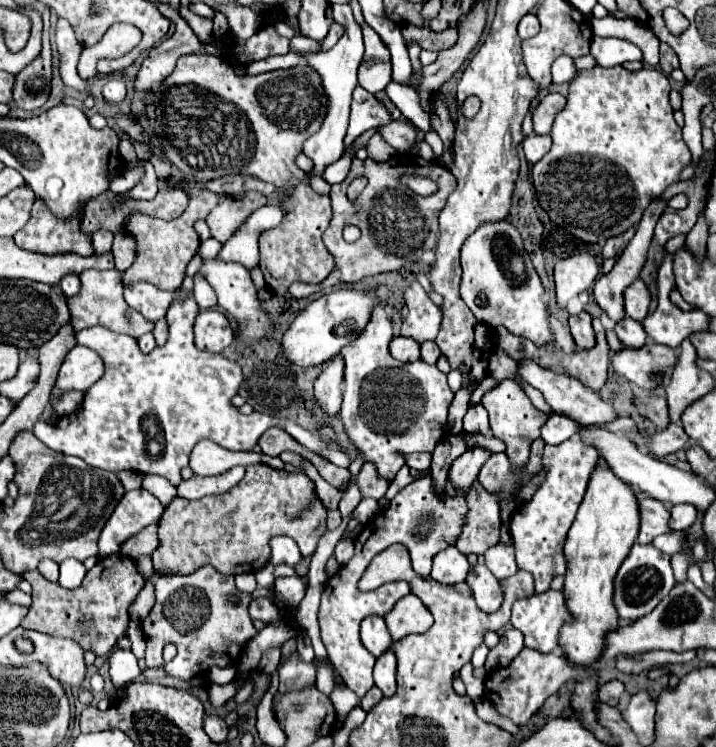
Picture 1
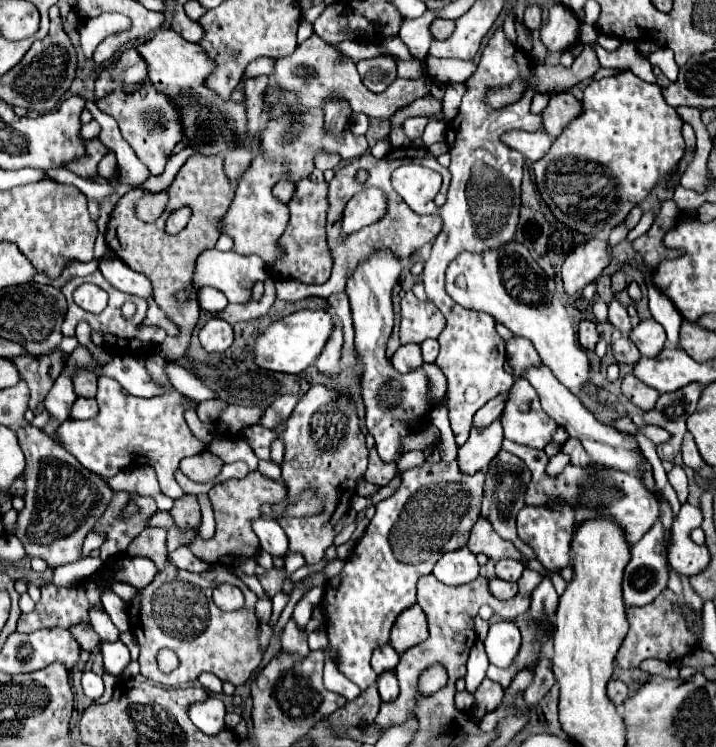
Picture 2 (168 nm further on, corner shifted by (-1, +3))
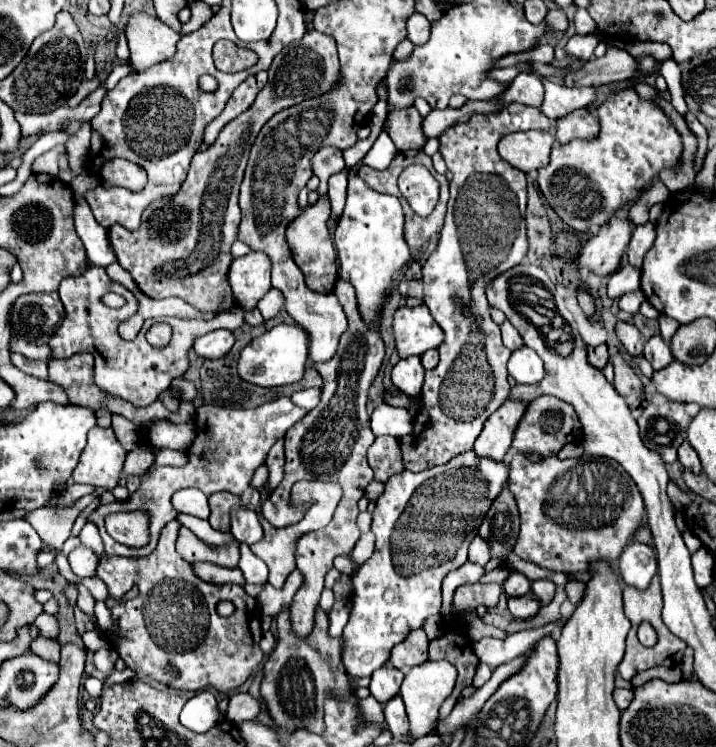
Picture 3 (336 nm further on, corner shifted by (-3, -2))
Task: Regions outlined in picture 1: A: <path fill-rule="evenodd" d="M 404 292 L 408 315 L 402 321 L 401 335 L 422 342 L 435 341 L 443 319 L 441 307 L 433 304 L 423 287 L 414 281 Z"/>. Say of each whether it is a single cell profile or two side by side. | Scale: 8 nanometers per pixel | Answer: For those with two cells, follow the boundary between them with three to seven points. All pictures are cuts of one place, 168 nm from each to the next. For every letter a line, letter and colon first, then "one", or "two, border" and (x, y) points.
A: one

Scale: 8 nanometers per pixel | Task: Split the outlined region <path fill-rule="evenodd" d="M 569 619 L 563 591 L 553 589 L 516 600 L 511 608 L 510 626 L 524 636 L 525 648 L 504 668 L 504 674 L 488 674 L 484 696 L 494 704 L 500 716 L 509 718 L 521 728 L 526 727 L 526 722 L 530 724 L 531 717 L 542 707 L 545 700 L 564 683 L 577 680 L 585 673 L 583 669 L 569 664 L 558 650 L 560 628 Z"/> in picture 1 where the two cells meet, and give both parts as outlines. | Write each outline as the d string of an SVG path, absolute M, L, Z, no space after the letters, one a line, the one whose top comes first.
M549 589L543 594L534 593L528 598L516 600L511 608L510 626L524 636L525 648L548 653L559 649L560 628L570 619L567 612L563 591Z
M523 648L520 654L504 668L504 674L490 676L485 679L485 695L500 716L509 718L519 727L526 727L526 722L530 724L531 717L542 707L545 700L552 696L564 683L577 680L585 673L583 669L577 669L568 663L561 651L548 653L538 652L533 648Z

